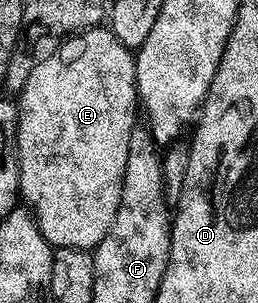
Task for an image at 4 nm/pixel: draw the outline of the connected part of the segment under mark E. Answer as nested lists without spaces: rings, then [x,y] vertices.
[[[108,26],[85,28],[83,32],[69,35],[57,52],[49,54],[45,60],[37,59],[30,70],[30,78],[26,78],[26,86],[18,93],[20,120],[16,123],[16,156],[20,160],[20,194],[23,203],[31,208],[42,234],[48,239],[53,249],[87,248],[95,249],[96,245],[106,238],[110,226],[114,222],[114,214],[118,214],[118,206],[122,198],[122,182],[126,174],[126,158],[130,154],[130,134],[137,127],[138,97],[136,95],[136,62],[133,53]]]

